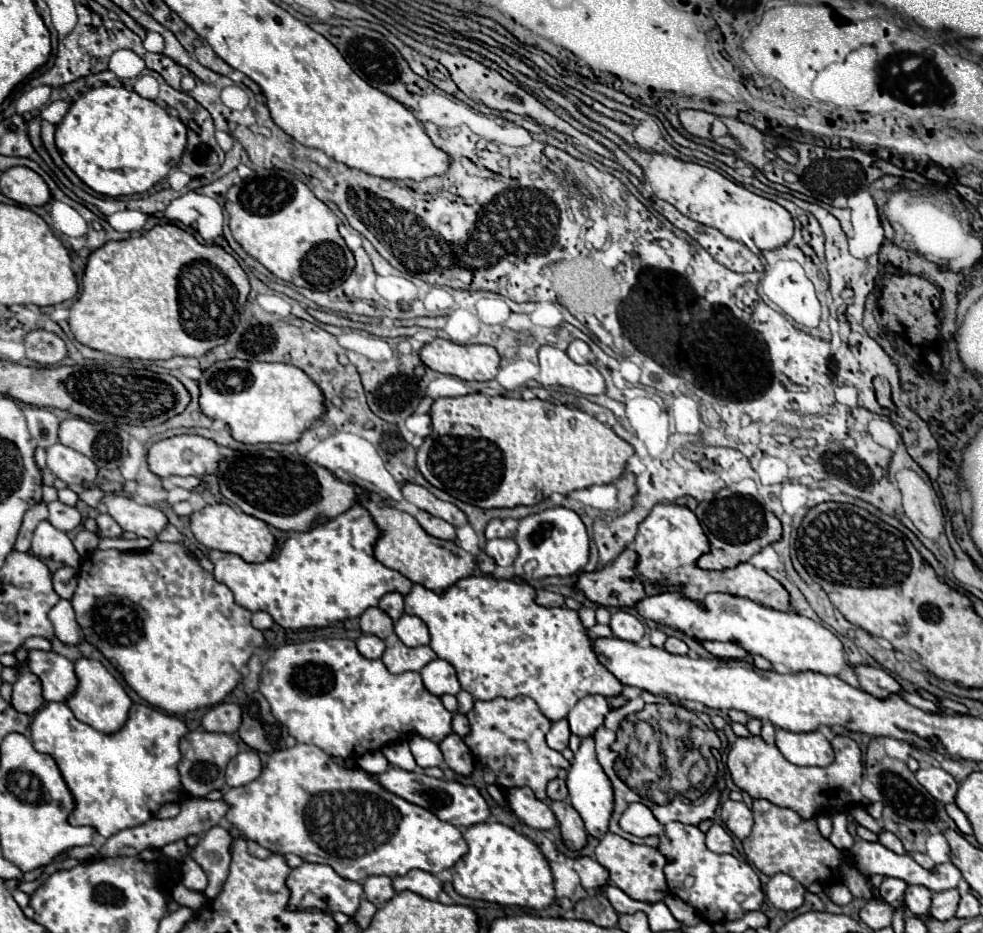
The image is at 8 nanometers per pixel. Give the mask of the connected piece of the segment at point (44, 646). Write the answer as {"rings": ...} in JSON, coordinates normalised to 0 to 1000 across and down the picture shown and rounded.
{"rings":[[[31,683],[22,689],[22,693],[26,698],[33,698],[33,696],[39,696],[39,698],[49,698],[51,696],[51,687],[49,685],[41,685],[41,683]]]}

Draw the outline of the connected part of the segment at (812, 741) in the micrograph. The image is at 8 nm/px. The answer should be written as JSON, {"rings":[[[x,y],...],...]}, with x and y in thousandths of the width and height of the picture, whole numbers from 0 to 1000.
{"rings":[[[789,781],[789,801],[808,820],[842,822],[848,816],[846,798],[834,783],[806,788],[806,783]]]}

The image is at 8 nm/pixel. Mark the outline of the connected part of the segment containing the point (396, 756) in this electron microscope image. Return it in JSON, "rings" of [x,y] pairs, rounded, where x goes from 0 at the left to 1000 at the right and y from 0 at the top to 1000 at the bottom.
{"rings":[[[411,794],[411,796],[397,796],[395,801],[391,801],[391,811],[399,818],[399,820],[403,820],[403,822],[407,822],[407,824],[413,824],[413,826],[423,826],[425,822],[423,822],[423,816],[419,814],[419,807],[417,807],[417,801],[415,801],[415,796]]]}

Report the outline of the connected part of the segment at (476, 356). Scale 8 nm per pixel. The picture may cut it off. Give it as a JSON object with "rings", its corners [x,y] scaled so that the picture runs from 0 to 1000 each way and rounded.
{"rings":[[[454,363],[431,370],[427,383],[433,393],[472,408],[498,408],[509,391],[507,376],[498,370],[464,370]]]}

